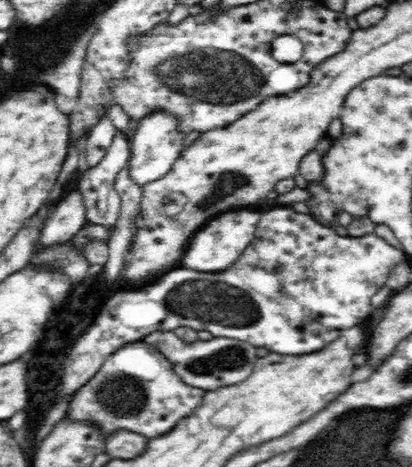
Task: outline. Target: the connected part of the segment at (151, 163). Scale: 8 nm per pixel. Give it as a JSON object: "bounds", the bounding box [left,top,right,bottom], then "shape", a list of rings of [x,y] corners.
{"bounds":[128,110,186,186],"shape":[[[167,110],[148,112],[138,122],[134,138],[131,141],[131,158],[130,164],[128,164],[128,175],[134,182],[142,186],[147,181],[158,180],[159,177],[170,172],[185,148],[182,142],[186,139],[186,132],[181,128],[182,126],[181,118]]]}

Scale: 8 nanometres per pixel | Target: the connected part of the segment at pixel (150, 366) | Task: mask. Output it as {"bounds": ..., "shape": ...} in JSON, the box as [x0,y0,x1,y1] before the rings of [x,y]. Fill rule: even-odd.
{"bounds":[68,342,206,439],"shape":[[[133,342],[121,346],[116,352],[109,354],[102,366],[86,386],[80,387],[80,392],[70,404],[68,416],[76,420],[96,420],[104,428],[106,434],[112,436],[114,431],[128,430],[145,436],[147,439],[169,434],[181,418],[190,416],[204,404],[206,390],[194,388],[184,383],[172,369],[170,361],[151,344]]]}

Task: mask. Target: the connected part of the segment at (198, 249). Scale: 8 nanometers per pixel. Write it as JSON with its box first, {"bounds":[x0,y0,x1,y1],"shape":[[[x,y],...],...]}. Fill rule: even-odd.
{"bounds":[182,208,262,274],"shape":[[[262,208],[246,209],[245,211],[220,214],[210,220],[210,223],[206,224],[206,227],[202,227],[202,230],[196,233],[196,238],[188,244],[182,266],[188,270],[203,273],[214,272],[220,274],[225,272],[237,262],[250,242],[254,241],[261,213]],[[198,234],[202,234],[202,236],[198,236]]]}

